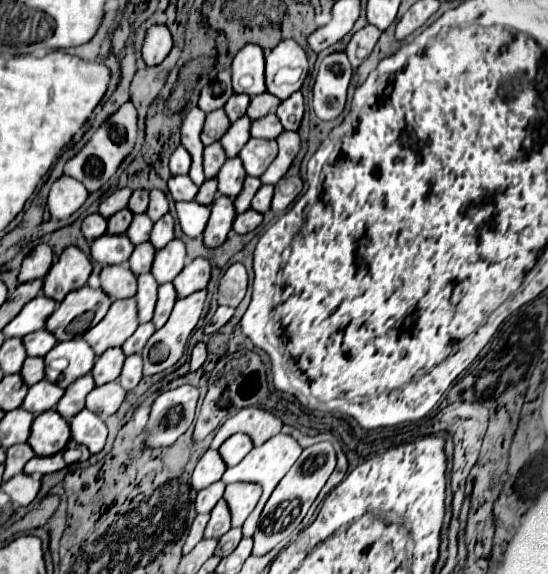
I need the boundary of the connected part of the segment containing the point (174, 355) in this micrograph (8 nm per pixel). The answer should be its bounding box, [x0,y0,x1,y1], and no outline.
[147,290,207,374]

